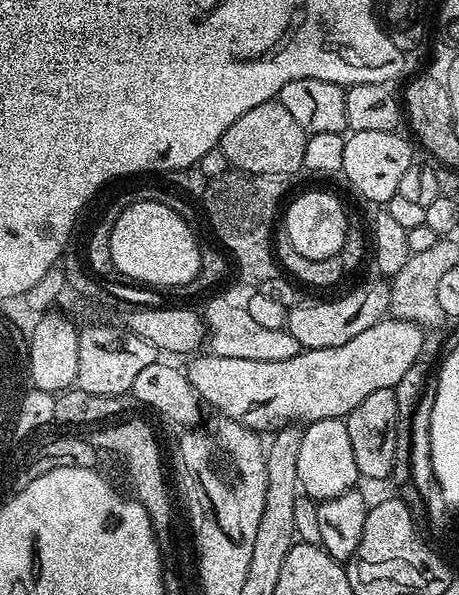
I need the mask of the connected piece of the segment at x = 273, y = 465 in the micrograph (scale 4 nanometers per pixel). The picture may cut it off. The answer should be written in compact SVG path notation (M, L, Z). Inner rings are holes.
M296 424L280 427L274 432L272 439L272 442L268 442L265 460L268 471L267 501L248 569L248 573L265 575L279 575L283 561L296 540L295 501L299 497L298 457L299 447L302 445L302 428Z

